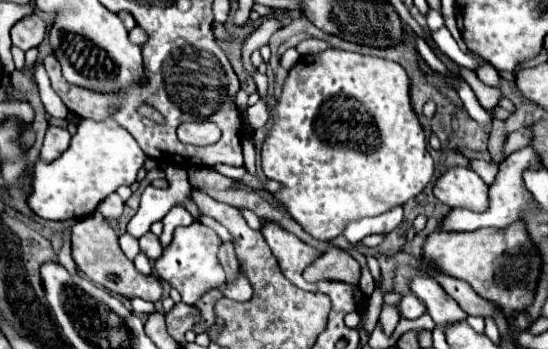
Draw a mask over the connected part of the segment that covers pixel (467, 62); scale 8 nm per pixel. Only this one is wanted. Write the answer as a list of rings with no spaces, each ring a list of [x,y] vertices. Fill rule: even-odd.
[[[443,26],[441,30],[437,30],[437,32],[431,32],[431,38],[435,40],[435,44],[439,46],[439,50],[443,52],[443,54],[447,54],[453,62],[457,62],[459,66],[465,66],[465,68],[469,68],[469,70],[475,70],[475,60],[471,58],[471,56],[467,56],[465,52],[461,52],[461,48],[457,46],[457,42],[455,42],[455,38],[451,36],[451,32]]]

